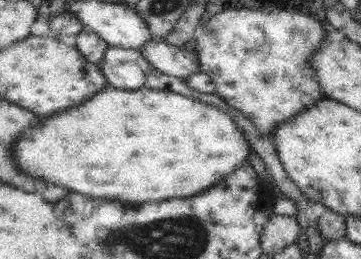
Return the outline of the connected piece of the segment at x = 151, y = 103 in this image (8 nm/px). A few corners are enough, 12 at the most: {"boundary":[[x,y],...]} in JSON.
{"boundary":[[107,86],[17,142],[91,198],[187,198],[249,163],[223,109]]}

